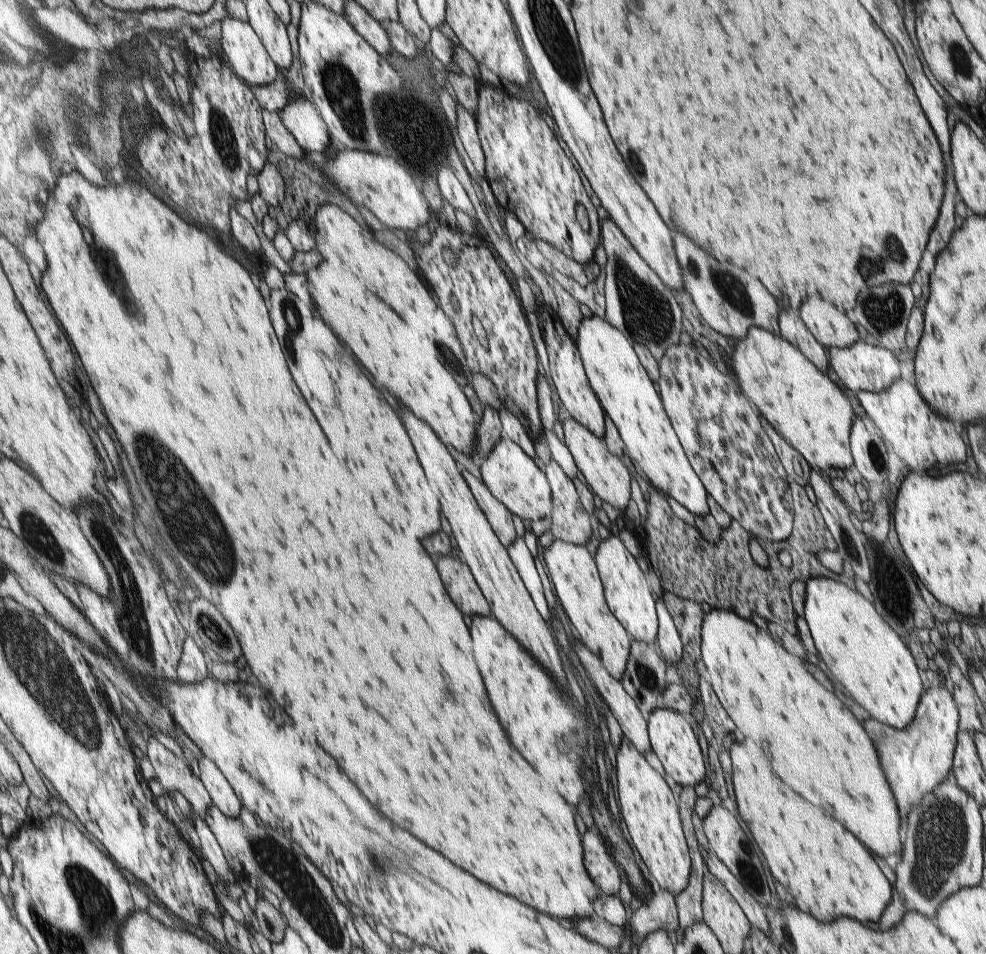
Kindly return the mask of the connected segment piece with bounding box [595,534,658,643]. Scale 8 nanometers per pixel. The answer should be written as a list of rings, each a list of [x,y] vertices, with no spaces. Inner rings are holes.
[[[609,535],[607,540],[601,540],[595,554],[595,564],[601,576],[605,602],[609,606],[615,620],[625,629],[631,640],[640,643],[652,643],[655,640],[657,630],[657,619],[655,618],[655,607],[651,590],[643,578],[643,572],[637,568],[635,560],[623,546],[618,537]]]

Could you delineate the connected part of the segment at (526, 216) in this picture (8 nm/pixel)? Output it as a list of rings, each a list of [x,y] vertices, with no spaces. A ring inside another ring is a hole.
[[[480,83],[477,85],[478,101],[477,110],[473,117],[476,122],[476,131],[484,154],[484,178],[489,182],[499,206],[507,212],[512,212],[515,218],[522,224],[533,237],[533,240],[543,240],[561,251],[564,258],[571,258],[579,264],[588,264],[593,258],[593,250],[599,244],[599,220],[595,214],[595,208],[589,200],[589,196],[583,190],[583,184],[579,180],[577,170],[569,162],[569,158],[559,150],[559,144],[553,136],[553,132],[547,128],[547,124],[541,120],[541,116],[535,112],[535,108],[527,102],[515,100],[496,89],[493,85]],[[581,204],[587,210],[591,230],[585,234],[581,226],[575,220],[575,206]]]

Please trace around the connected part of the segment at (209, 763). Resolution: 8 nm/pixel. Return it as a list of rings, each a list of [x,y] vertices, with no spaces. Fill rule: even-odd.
[[[202,756],[200,760],[201,774],[199,778],[210,792],[214,804],[226,816],[239,818],[242,814],[243,803],[226,774],[210,758]]]

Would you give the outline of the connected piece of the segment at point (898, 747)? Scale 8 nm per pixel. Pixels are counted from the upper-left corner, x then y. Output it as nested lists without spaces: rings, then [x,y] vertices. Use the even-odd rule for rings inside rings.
[[[933,683],[928,686],[925,694],[920,696],[913,720],[904,729],[894,729],[869,718],[863,721],[863,730],[867,732],[873,748],[877,750],[880,767],[899,810],[899,818],[906,818],[908,812],[917,806],[925,795],[932,793],[947,778],[951,778],[953,746],[956,746],[956,738],[959,735],[958,710],[955,710],[953,700],[943,686],[936,686]]]

